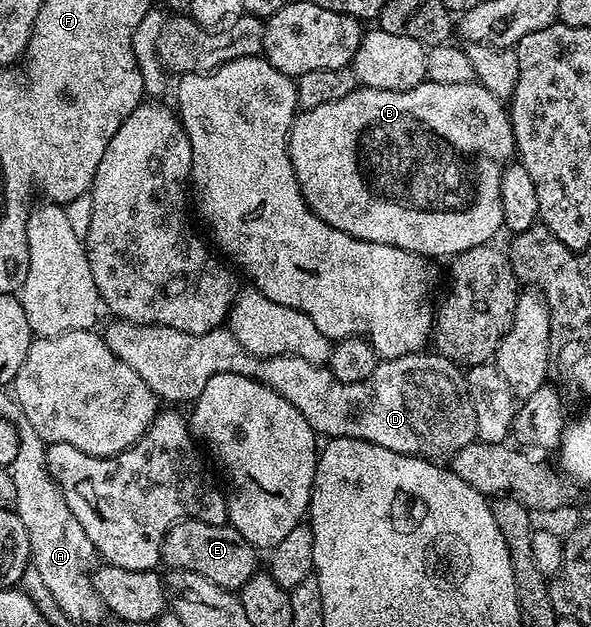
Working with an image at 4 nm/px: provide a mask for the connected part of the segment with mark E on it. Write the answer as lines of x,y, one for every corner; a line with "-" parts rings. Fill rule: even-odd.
197,519
178,521
170,528
162,544
163,566
177,571
196,571
196,575
204,575
204,579
212,579
216,587
224,587
231,591
241,590
252,575
259,572
259,550
255,549
240,531
236,531
228,523
225,525
209,525

